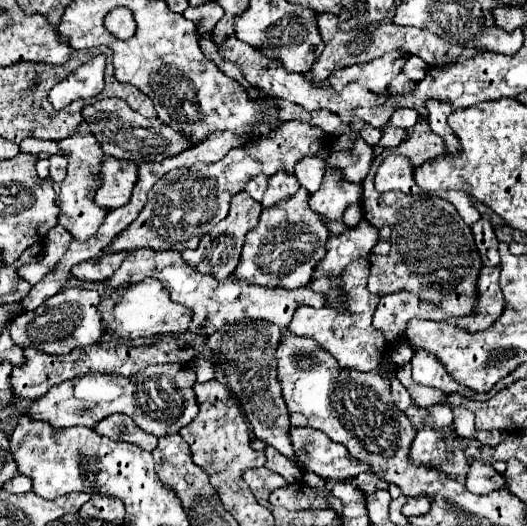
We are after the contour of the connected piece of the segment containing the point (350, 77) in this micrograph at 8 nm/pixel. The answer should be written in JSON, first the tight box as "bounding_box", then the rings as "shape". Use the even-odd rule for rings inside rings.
{"bounding_box":[329,53,407,95],"shape":[[[387,53],[371,63],[361,63],[361,65],[351,65],[337,69],[329,75],[329,83],[335,91],[341,91],[349,83],[359,83],[375,93],[389,95],[388,85],[393,77],[397,77],[405,65],[407,53]]]}

